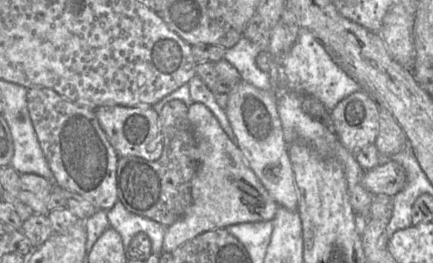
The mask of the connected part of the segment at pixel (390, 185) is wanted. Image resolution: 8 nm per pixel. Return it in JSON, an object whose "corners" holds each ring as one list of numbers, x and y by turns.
{"corners":[[385,159,378,166,365,171,361,183,373,196,386,195,393,198,405,187,406,181,407,175,404,168,394,160]]}

